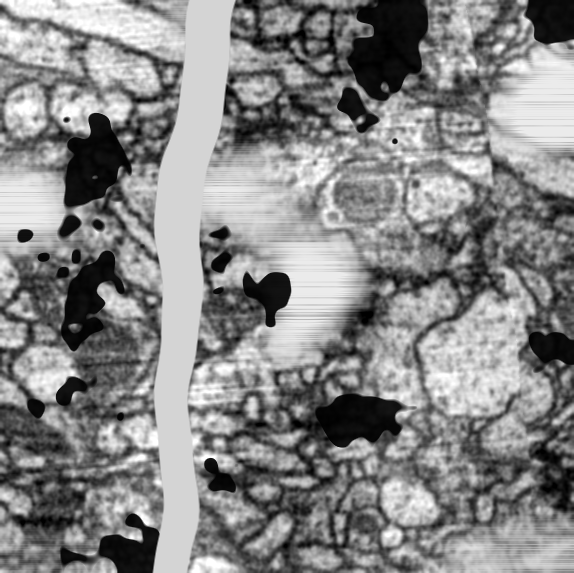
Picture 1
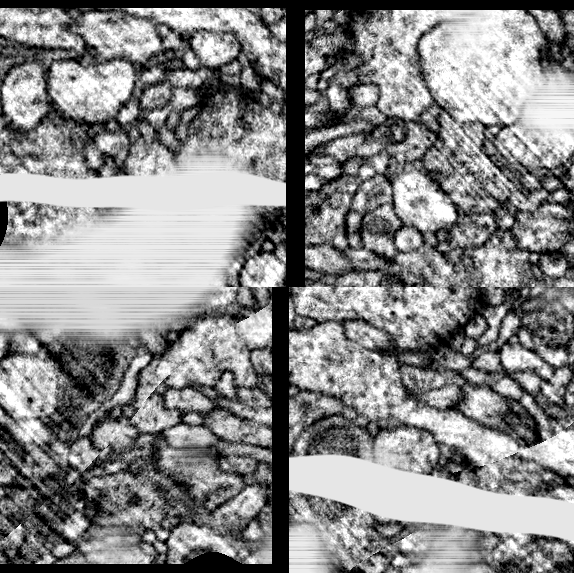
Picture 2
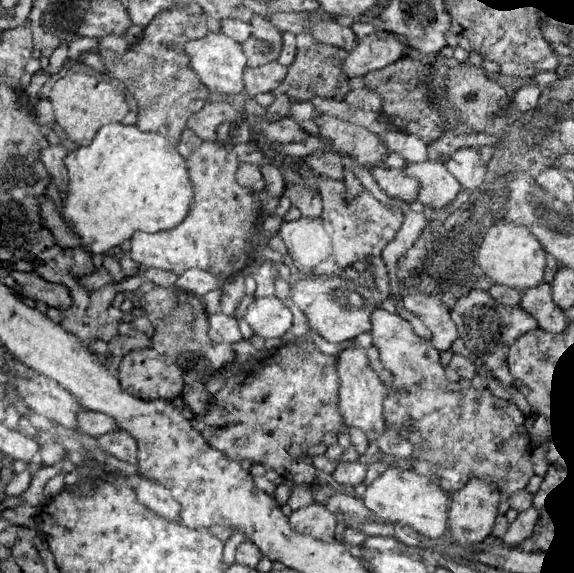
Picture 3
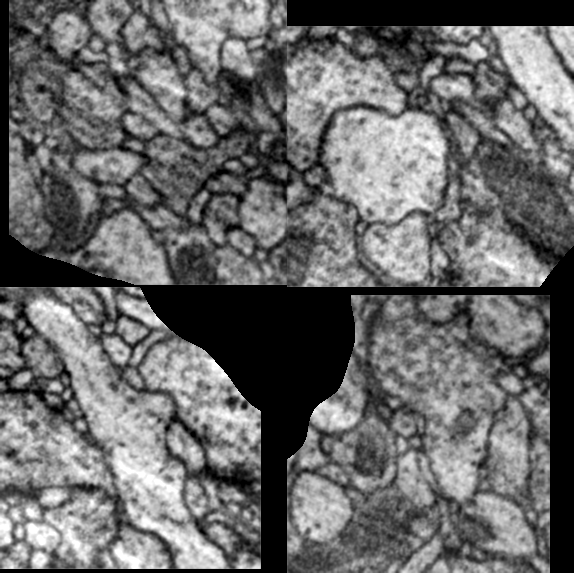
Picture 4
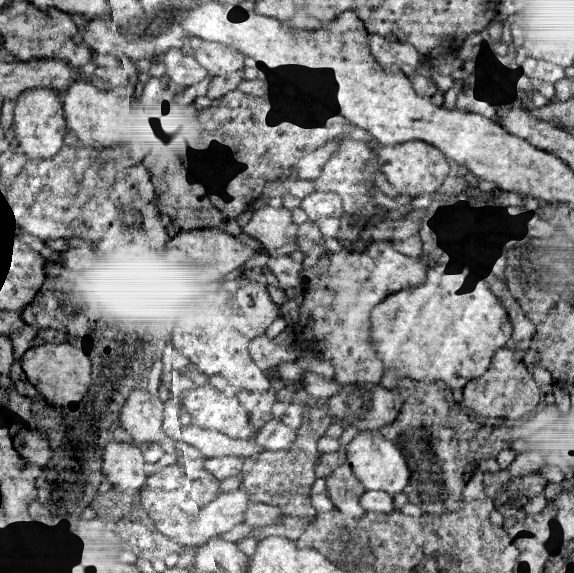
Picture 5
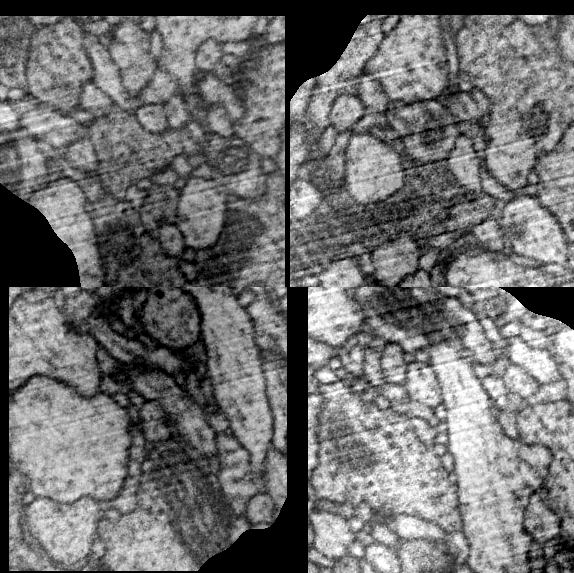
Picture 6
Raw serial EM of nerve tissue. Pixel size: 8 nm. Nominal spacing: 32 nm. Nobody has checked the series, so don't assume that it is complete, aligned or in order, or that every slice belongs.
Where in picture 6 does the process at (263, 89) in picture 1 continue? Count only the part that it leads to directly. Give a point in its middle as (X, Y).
(421, 386)

